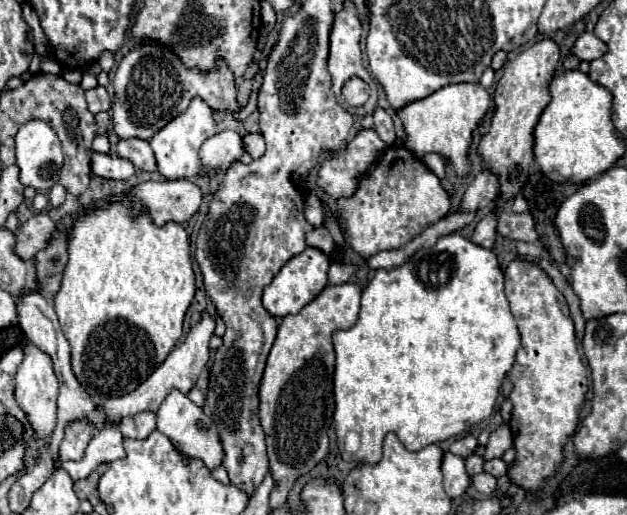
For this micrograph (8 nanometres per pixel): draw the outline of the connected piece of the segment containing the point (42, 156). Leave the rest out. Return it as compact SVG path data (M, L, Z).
M30 121L20 127L16 135L16 165L20 167L20 183L30 185L38 191L48 191L58 183L58 173L62 167L62 147L48 123Z

